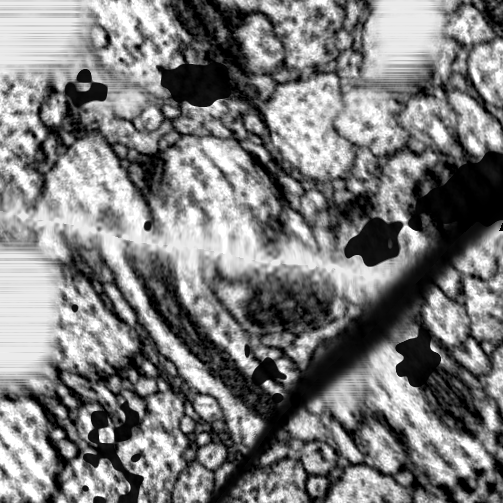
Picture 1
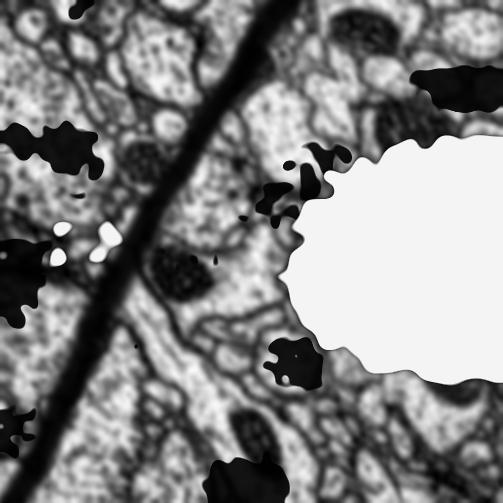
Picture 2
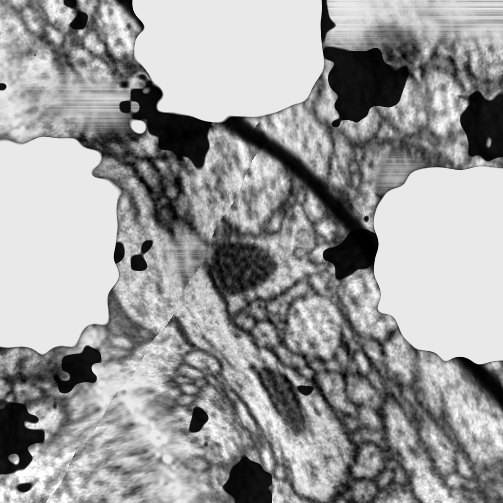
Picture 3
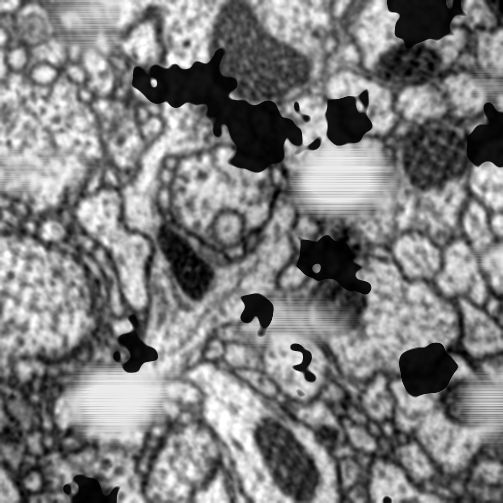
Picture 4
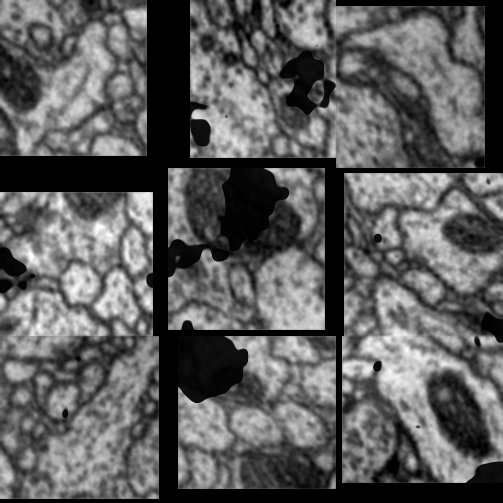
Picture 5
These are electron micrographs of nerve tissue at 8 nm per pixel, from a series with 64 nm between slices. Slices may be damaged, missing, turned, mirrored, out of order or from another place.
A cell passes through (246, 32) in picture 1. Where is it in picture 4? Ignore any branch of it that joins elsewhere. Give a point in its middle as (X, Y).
(143, 46)

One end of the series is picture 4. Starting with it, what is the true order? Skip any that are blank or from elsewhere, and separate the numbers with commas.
4, 5, 2, 3, 1

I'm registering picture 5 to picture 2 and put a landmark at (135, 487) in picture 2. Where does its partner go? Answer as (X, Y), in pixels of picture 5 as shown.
(131, 464)

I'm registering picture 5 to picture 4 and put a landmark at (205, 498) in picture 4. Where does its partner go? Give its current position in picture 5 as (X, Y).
(381, 476)

